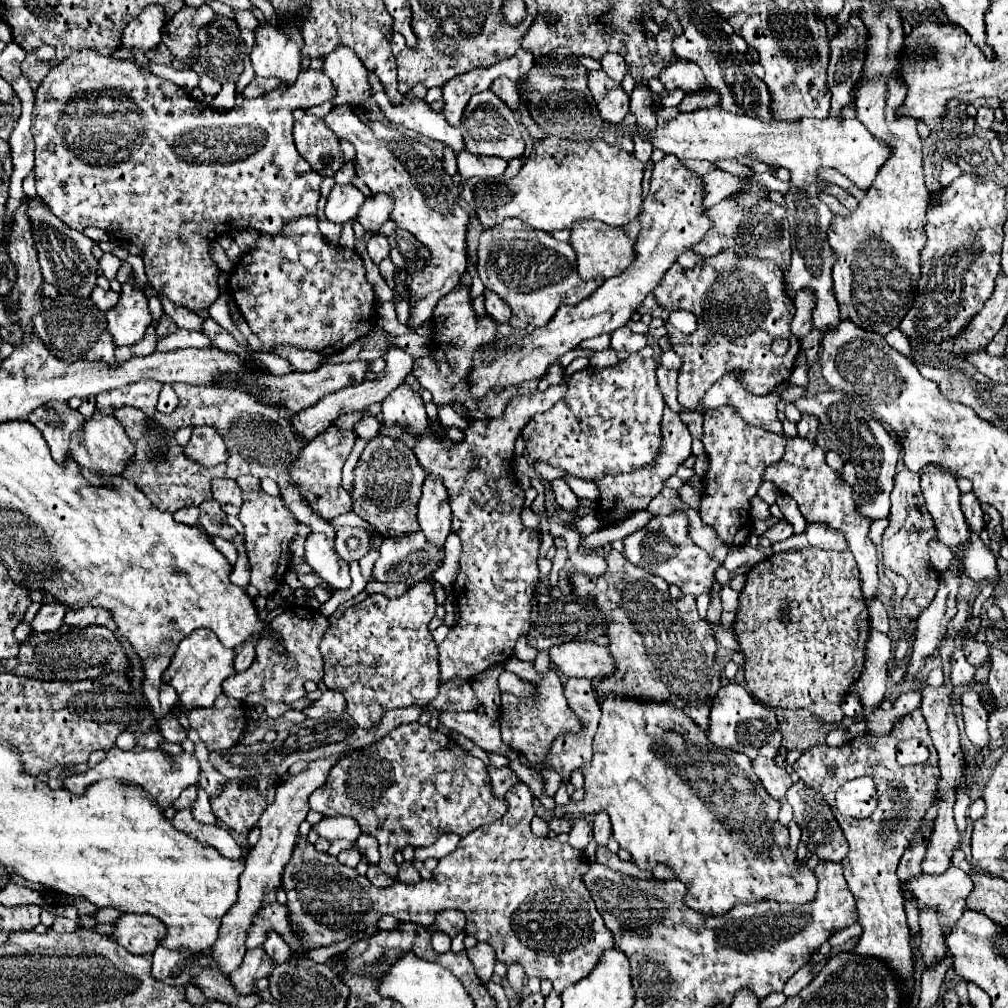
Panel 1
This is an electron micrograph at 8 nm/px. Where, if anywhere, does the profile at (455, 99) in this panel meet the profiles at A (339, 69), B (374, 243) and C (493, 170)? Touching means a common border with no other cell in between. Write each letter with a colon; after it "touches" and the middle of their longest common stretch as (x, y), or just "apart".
A: apart
B: apart
C: apart

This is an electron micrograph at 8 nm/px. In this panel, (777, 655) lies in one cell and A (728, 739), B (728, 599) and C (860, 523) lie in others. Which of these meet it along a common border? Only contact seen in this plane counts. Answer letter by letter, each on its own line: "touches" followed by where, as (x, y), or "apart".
A: touches (755, 698)
B: touches (738, 602)
C: touches (858, 573)

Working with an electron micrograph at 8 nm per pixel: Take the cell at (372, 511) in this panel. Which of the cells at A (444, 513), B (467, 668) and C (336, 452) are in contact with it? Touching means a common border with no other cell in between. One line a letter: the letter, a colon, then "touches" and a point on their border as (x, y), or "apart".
A: touches (418, 501)
B: touches (418, 461)
C: touches (352, 500)

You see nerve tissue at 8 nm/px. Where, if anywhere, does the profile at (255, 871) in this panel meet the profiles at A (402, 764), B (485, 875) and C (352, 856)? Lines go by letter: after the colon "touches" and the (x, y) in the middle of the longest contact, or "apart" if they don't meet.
A: touches (322, 785)
B: touches (288, 861)
C: apart

